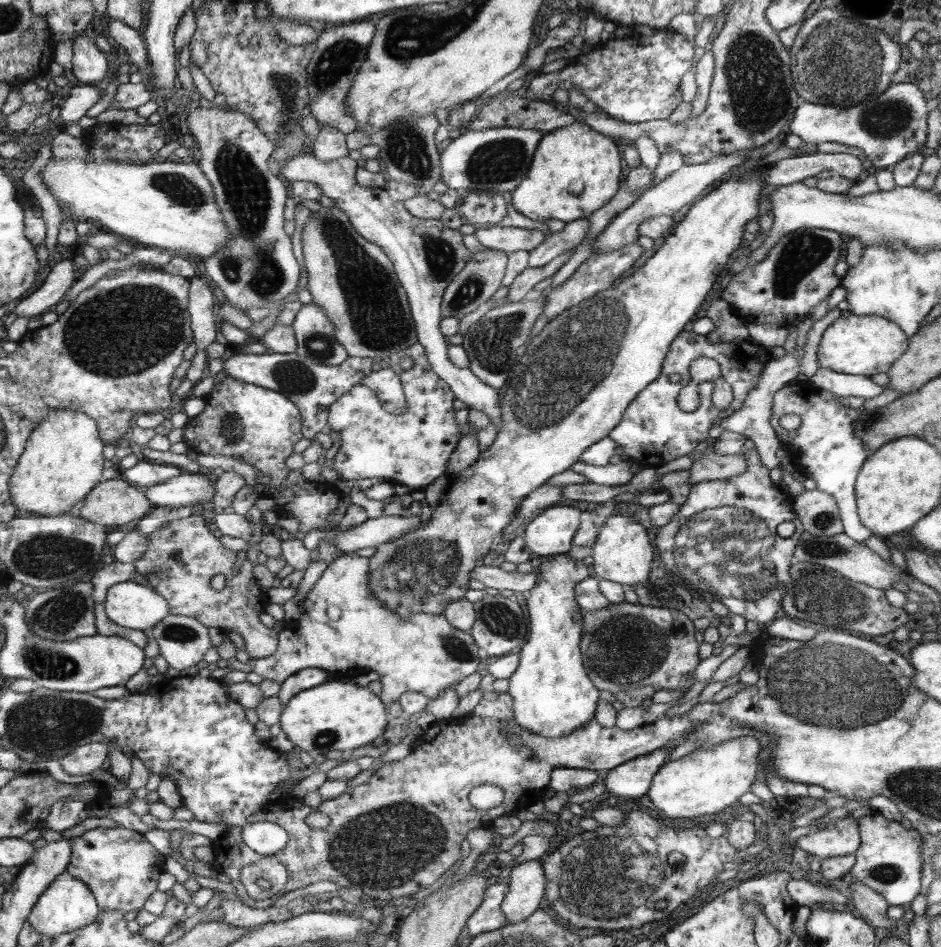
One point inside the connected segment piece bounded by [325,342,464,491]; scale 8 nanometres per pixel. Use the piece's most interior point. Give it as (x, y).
(413, 449)

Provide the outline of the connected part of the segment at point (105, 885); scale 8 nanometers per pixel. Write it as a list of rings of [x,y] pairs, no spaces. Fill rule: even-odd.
[[[102,828],[90,829],[81,836],[71,838],[72,858],[67,867],[68,873],[76,879],[84,881],[95,894],[99,909],[102,912],[140,911],[145,906],[146,900],[154,892],[160,892],[160,876],[168,872],[168,856],[164,856],[141,832],[129,828]]]

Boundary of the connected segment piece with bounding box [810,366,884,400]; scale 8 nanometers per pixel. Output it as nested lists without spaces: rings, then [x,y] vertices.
[[[819,366],[815,375],[810,379],[810,384],[820,390],[827,390],[827,394],[836,397],[860,396],[860,398],[876,398],[883,392],[883,387],[874,383],[870,377],[852,376],[834,372]]]

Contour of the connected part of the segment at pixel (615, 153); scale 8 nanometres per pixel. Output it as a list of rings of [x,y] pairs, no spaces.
[[[578,121],[546,133],[536,149],[527,178],[510,193],[512,204],[518,212],[537,222],[558,219],[564,223],[572,223],[574,220],[589,219],[590,214],[601,209],[622,190],[620,188],[622,160],[616,143],[612,142],[611,137],[604,136],[603,133]]]

